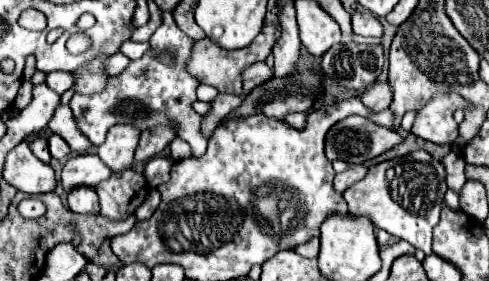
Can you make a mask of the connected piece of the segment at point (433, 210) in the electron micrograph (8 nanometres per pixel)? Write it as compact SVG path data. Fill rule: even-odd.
M418 149L406 157L372 165L362 181L344 191L344 199L348 203L348 211L354 217L368 217L378 229L412 243L428 256L432 253L432 229L440 221L446 189L444 165L430 153Z

